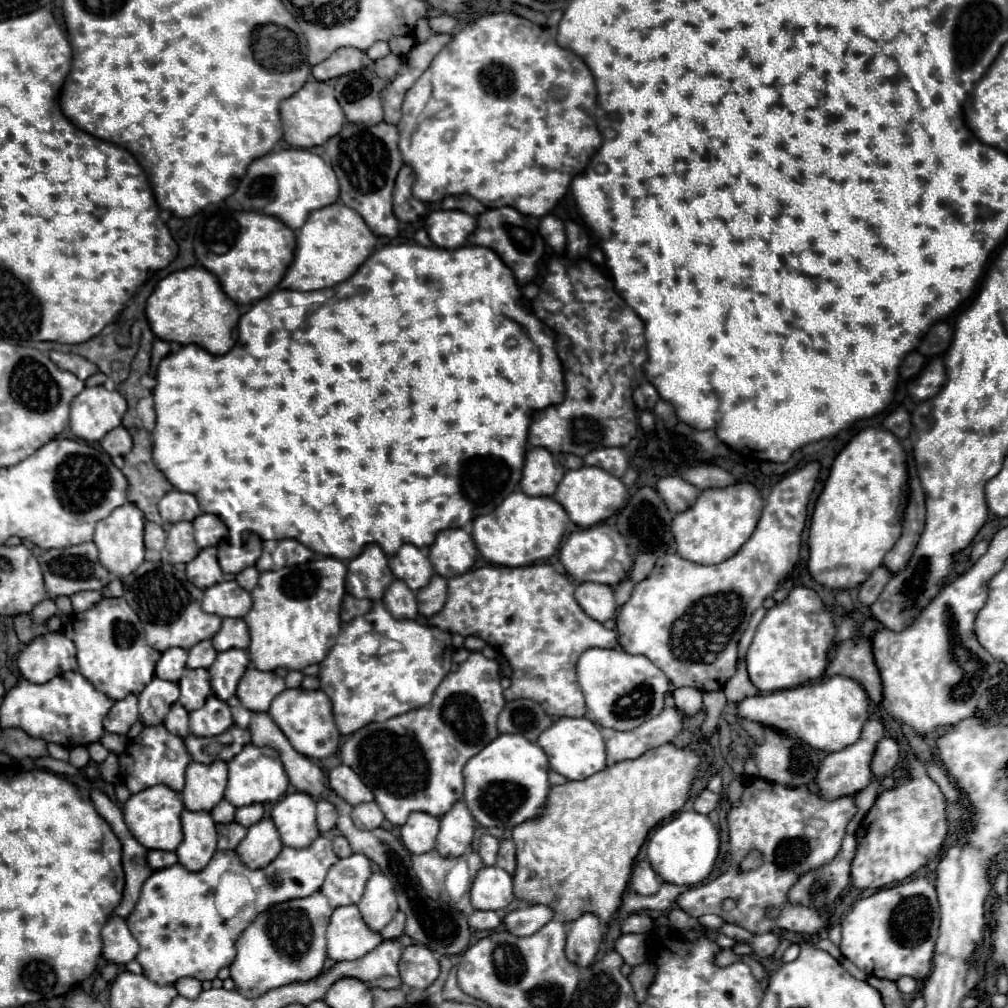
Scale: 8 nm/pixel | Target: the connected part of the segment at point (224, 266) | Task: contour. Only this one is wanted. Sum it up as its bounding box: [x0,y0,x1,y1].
[194,207,294,305]

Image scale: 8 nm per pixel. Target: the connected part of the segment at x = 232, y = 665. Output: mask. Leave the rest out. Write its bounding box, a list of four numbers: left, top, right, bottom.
[208,649,248,701]

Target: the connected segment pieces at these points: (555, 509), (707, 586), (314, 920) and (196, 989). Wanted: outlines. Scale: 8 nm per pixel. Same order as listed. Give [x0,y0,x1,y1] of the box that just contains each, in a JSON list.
[[472,493,566,567],[616,461,820,689],[230,891,332,999],[176,977,202,999]]

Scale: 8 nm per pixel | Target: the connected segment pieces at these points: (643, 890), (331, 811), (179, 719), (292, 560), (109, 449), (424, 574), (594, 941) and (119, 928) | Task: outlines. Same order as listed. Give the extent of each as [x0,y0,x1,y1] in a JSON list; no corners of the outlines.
[[630,861,662,895],[316,799,336,833],[164,703,190,737],[256,539,316,571],[100,427,132,457],[390,545,434,591],[566,913,602,967],[102,917,138,965]]

